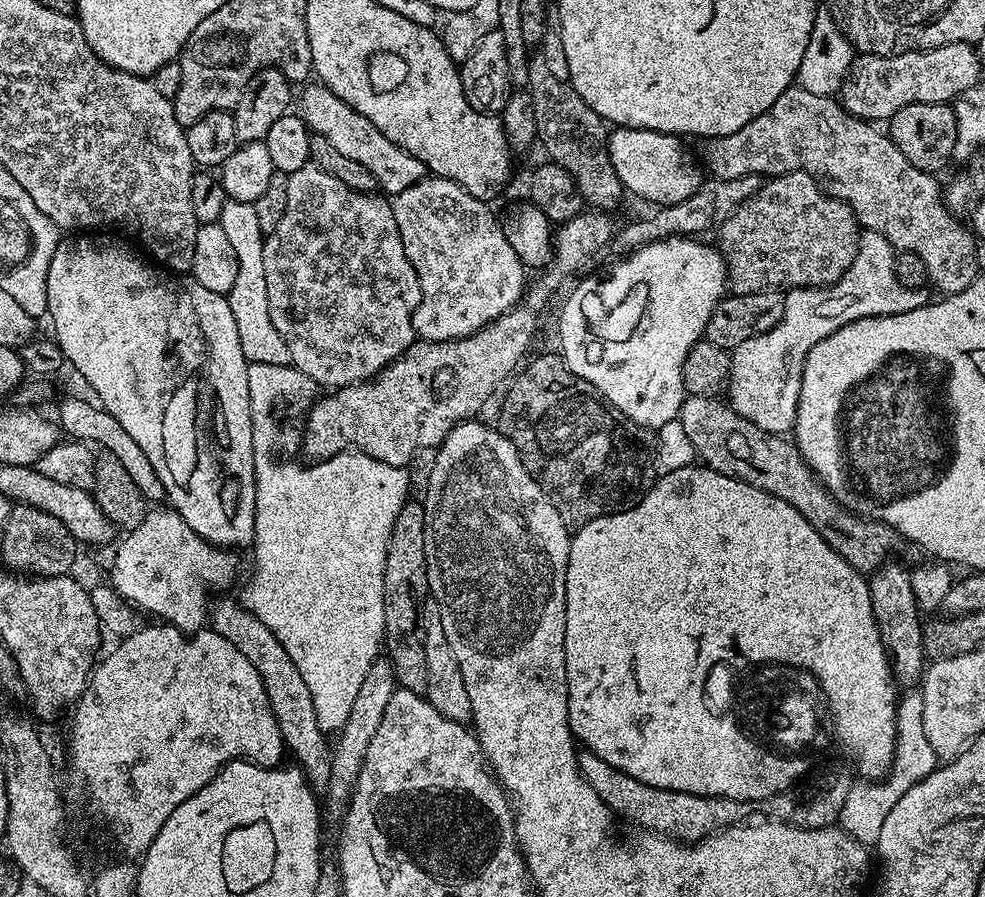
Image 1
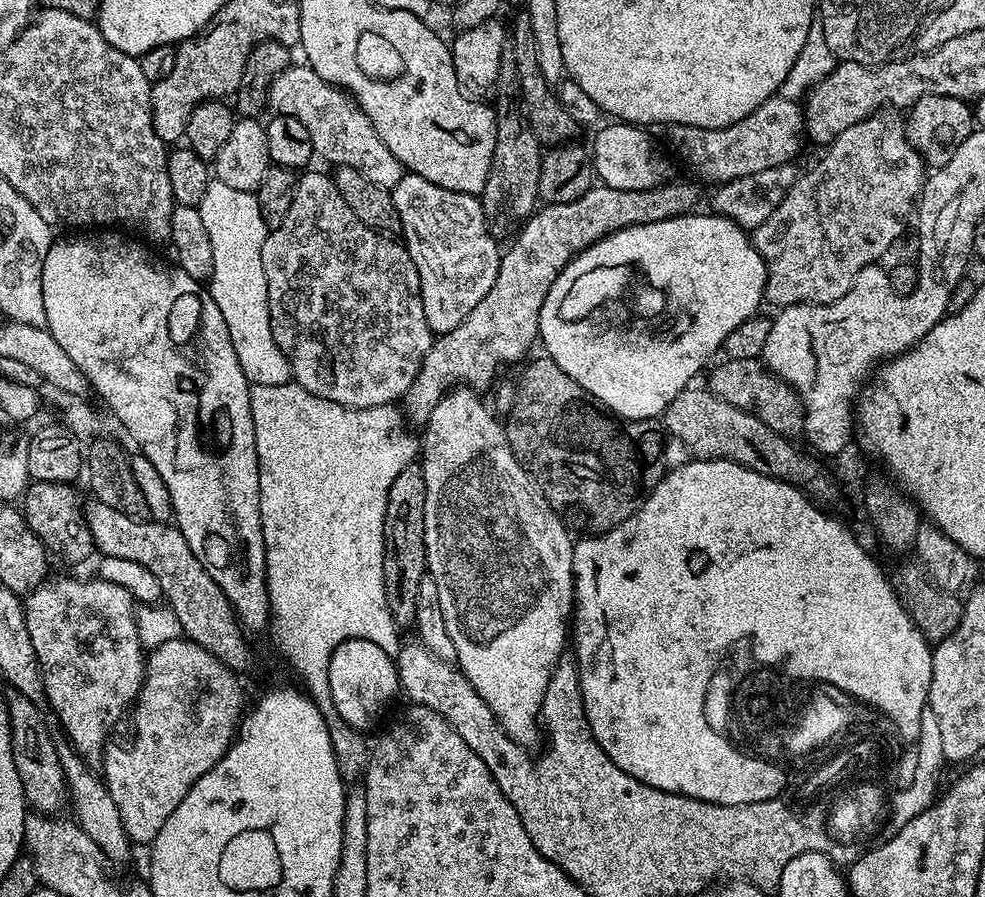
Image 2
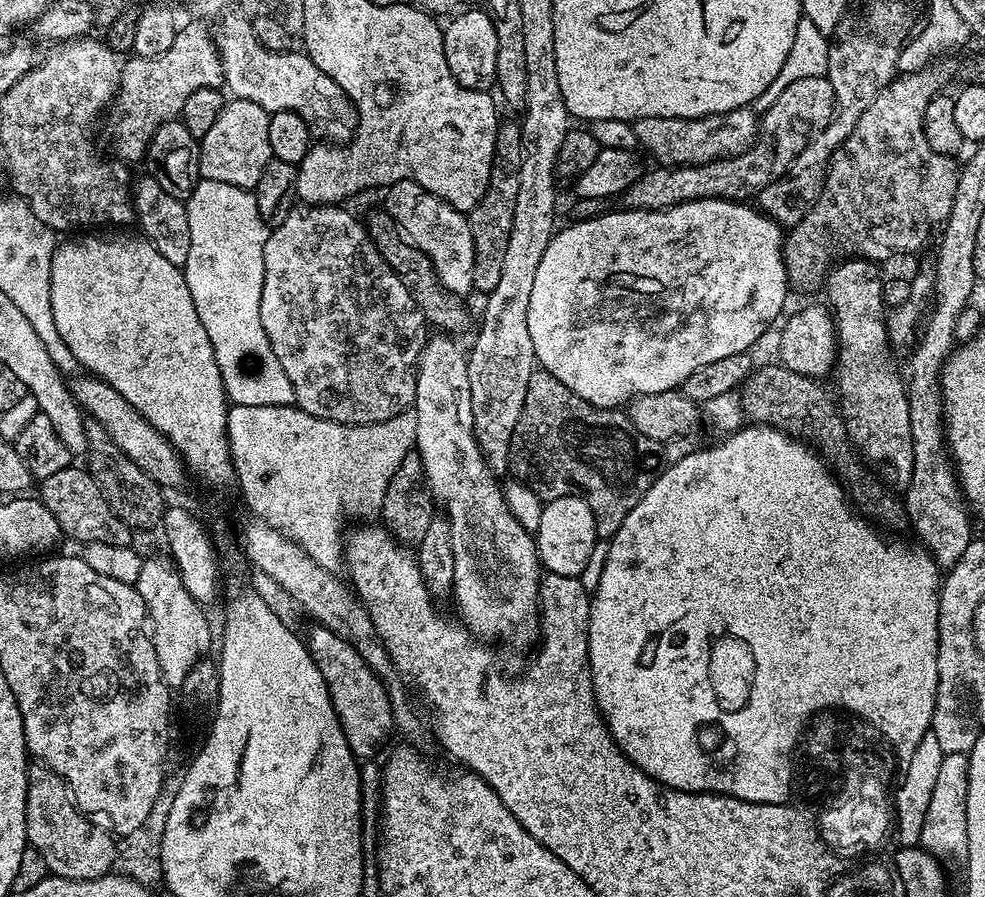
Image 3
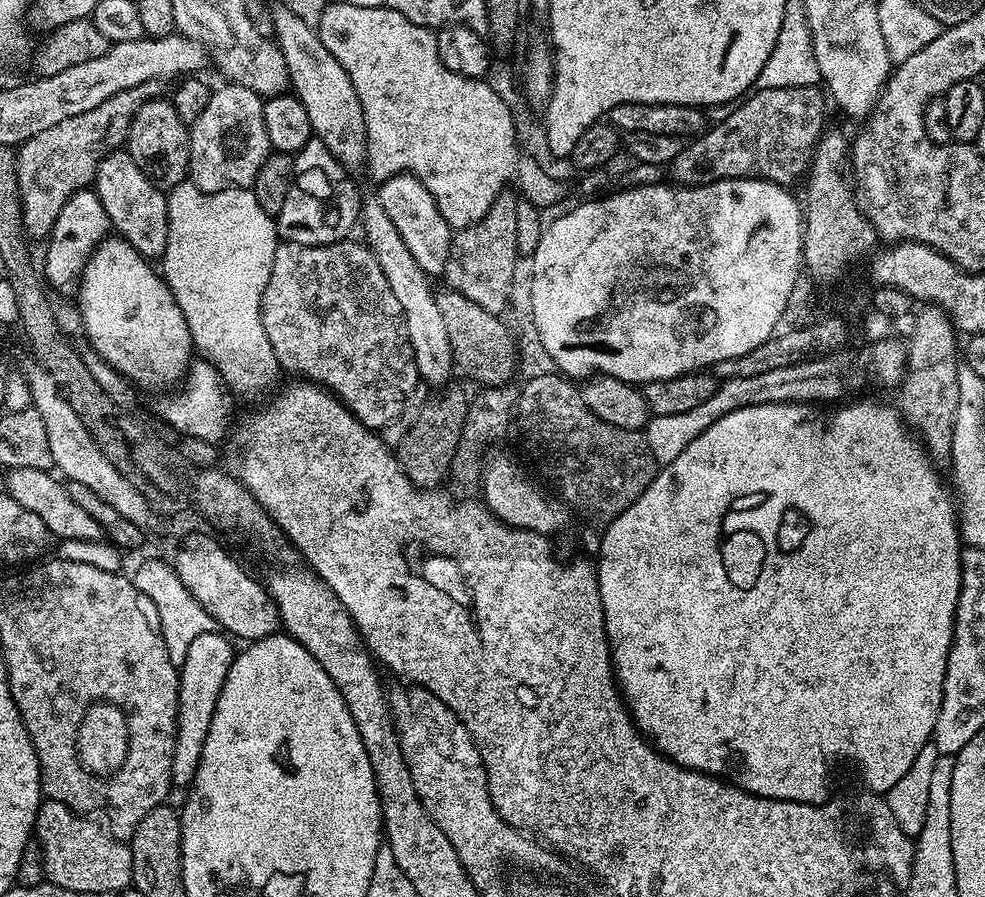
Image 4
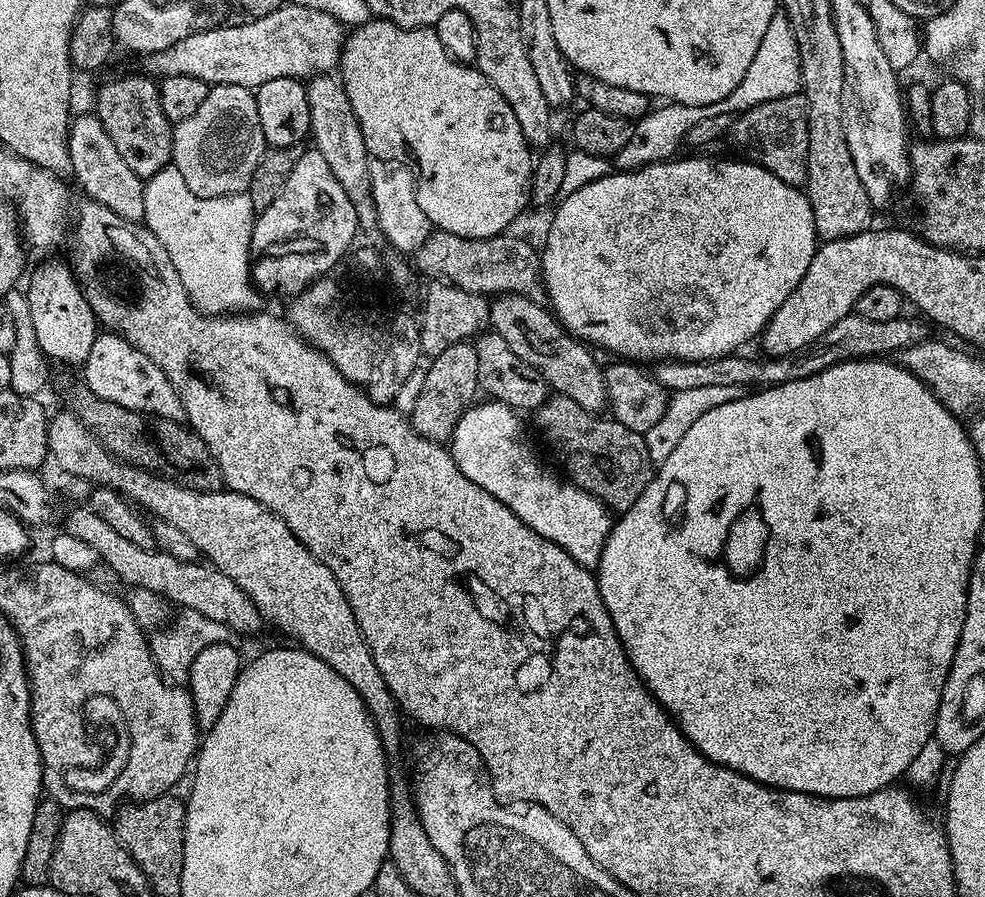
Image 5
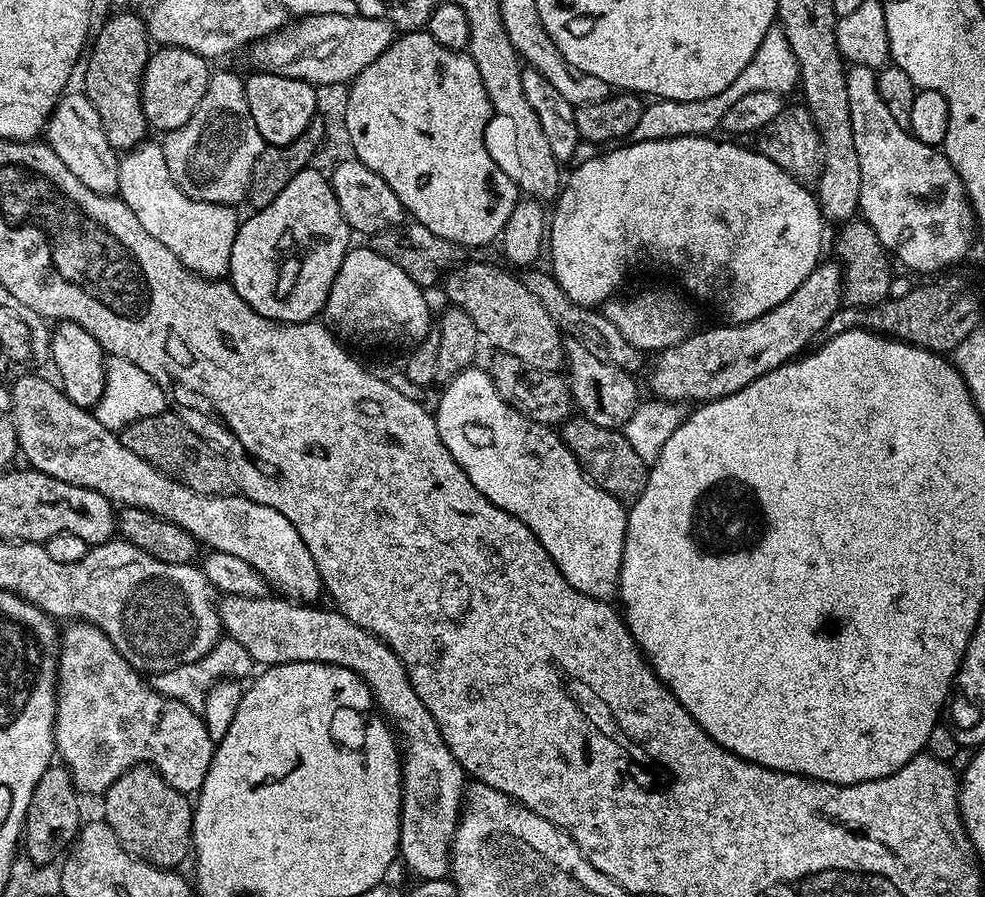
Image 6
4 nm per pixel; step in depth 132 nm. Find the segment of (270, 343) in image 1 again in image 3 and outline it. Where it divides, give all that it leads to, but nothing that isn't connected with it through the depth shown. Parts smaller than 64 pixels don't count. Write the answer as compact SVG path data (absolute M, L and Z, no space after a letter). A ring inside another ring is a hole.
M201 179L191 196L186 201L188 209L188 221L190 222L190 254L186 254L186 262L182 265L182 271L186 278L186 286L190 286L190 298L194 298L194 310L198 310L198 318L202 318L202 326L206 326L206 334L210 338L210 346L214 346L214 358L218 362L218 370L222 374L224 393L232 404L242 406L286 406L295 405L296 395L290 378L286 378L286 370L282 370L282 362L278 362L278 354L274 354L274 346L270 346L270 338L266 338L266 330L262 330L262 282L264 281L264 251L270 231L265 224L262 214L258 214L256 197L247 188L230 186L226 182L214 182Z

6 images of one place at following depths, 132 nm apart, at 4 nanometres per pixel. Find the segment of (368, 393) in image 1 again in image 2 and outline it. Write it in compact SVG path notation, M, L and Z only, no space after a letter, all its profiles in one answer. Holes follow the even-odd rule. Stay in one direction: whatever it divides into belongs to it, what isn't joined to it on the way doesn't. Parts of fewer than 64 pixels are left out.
M674 180L648 190L593 186L574 202L544 204L533 212L519 225L516 241L503 249L498 278L490 286L490 294L454 330L441 332L433 339L410 390L402 397L405 417L413 425L423 426L445 392L457 386L481 390L495 378L500 364L519 365L529 355L532 343L537 343L542 302L554 278L583 248L604 240L611 232L686 216L695 209L692 207L700 200L699 190L684 180Z

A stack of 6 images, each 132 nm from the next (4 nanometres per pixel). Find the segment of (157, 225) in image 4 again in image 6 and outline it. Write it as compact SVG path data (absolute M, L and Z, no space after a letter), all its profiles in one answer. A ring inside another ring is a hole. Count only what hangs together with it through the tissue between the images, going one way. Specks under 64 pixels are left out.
M65 91L52 111L46 129L47 143L66 162L66 170L82 182L82 186L90 186L94 194L111 196L120 187L118 170L120 169L120 156L117 149L110 146L106 138L106 130L102 126L102 118L98 118L98 110L90 102L90 98L83 91Z

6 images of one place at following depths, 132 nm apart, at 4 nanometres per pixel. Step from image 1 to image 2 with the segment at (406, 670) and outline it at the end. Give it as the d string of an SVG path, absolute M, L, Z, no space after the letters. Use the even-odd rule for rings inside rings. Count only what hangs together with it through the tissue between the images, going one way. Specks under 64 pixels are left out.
M413 462L394 478L386 502L384 519L384 585L386 602L397 625L416 623L416 599L418 582L426 575L426 542L424 541L424 503L426 502L426 478L423 467Z

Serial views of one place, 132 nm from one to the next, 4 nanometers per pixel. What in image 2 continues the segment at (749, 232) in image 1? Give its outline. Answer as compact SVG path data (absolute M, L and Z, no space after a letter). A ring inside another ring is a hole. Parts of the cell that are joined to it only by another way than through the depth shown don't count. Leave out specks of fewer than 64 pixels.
M881 110L842 130L827 145L828 153L809 172L797 175L778 210L754 229L750 239L764 259L768 275L764 287L767 303L788 308L791 304L829 304L842 298L860 271L877 263L903 234L904 219L912 212L912 200L921 199L926 179L924 159L910 146L904 122L899 111Z

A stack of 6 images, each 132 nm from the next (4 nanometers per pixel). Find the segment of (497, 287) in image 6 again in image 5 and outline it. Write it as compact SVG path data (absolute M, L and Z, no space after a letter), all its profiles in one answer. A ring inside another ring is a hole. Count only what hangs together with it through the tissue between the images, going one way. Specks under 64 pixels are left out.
M500 294L493 300L496 301L488 312L492 319L491 331L506 338L506 346L510 346L510 350L514 350L514 354L518 354L522 362L538 370L553 393L578 402L582 410L603 413L608 402L604 368L596 365L596 360L592 357L593 349L568 335L560 321L543 304L535 304L530 302L530 298L511 294Z

